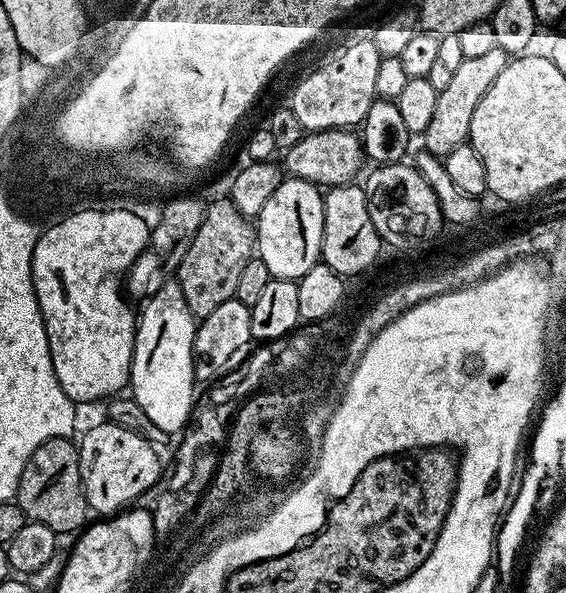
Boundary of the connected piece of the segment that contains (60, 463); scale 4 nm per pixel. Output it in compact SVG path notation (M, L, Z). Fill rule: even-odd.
M62 436L42 442L42 446L30 454L26 470L22 470L15 502L31 523L50 526L50 530L57 534L79 533L89 523L90 517L88 499L82 486L79 447L71 439Z

